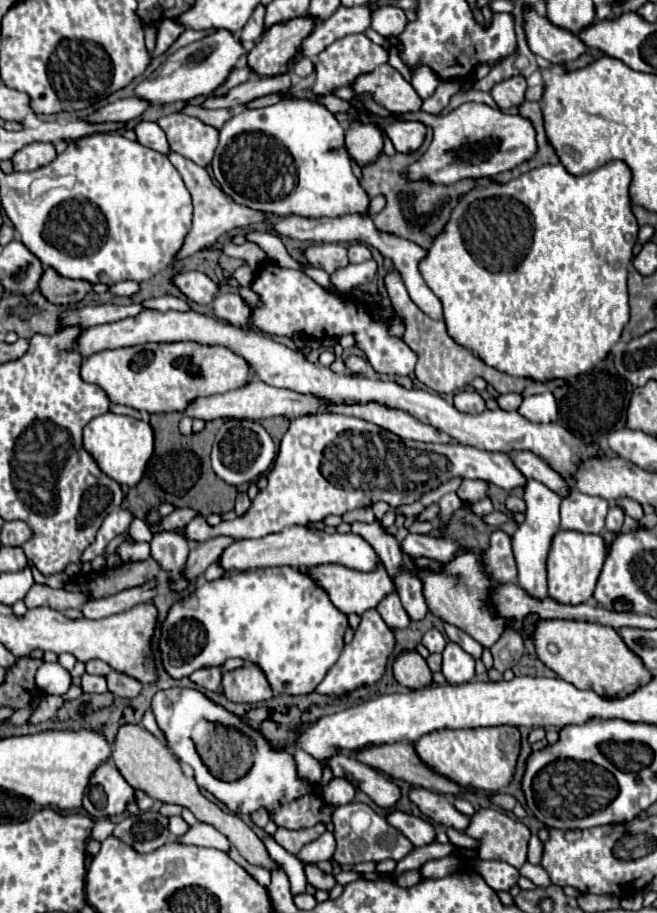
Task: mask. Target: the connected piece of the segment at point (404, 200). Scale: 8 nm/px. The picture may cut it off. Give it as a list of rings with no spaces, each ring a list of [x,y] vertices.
[[[421,149],[417,153],[407,153],[407,155],[395,153],[393,157],[387,157],[385,153],[381,153],[373,163],[361,169],[359,185],[369,193],[375,191],[375,195],[383,195],[387,201],[385,209],[373,217],[377,229],[395,233],[427,249],[427,245],[431,245],[431,237],[435,237],[435,233],[439,233],[439,229],[445,227],[447,217],[451,215],[451,209],[455,207],[455,201],[459,199],[459,195],[473,189],[473,181],[459,181],[455,185],[449,185],[447,189],[443,189],[443,185],[423,185],[423,181],[419,181],[419,185],[403,185],[403,181],[399,181],[395,173],[399,173],[403,165],[411,165],[411,161],[417,161],[421,155],[423,155]]]

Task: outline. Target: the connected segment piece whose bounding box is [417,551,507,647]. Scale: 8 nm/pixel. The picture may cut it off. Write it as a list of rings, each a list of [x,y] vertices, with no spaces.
[[[467,551],[459,557],[455,557],[455,561],[445,563],[443,573],[417,571],[417,575],[423,581],[423,593],[425,593],[429,609],[441,621],[447,621],[447,623],[463,629],[473,639],[477,639],[483,647],[491,647],[501,637],[501,631],[507,625],[507,621],[505,619],[499,621],[499,617],[491,617],[491,611],[487,609],[487,605],[483,605],[483,593],[487,593],[487,589],[493,583],[485,577],[479,561],[481,561],[481,557],[475,551]]]

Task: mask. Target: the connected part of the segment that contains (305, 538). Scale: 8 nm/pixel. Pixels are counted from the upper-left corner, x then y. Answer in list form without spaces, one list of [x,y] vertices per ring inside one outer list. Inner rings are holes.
[[[293,525],[291,529],[283,533],[273,533],[261,539],[241,539],[235,541],[231,547],[225,549],[223,557],[219,559],[225,571],[249,571],[249,569],[261,569],[261,567],[277,567],[277,565],[289,565],[289,567],[315,567],[323,563],[339,563],[357,571],[375,571],[379,565],[379,557],[375,549],[359,535],[355,533],[325,533],[313,527],[301,527]]]

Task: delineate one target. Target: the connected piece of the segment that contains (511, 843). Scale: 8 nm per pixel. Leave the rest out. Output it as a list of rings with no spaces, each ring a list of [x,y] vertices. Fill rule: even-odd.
[[[479,809],[465,833],[479,841],[481,859],[505,861],[517,869],[527,861],[529,829],[497,809]]]

